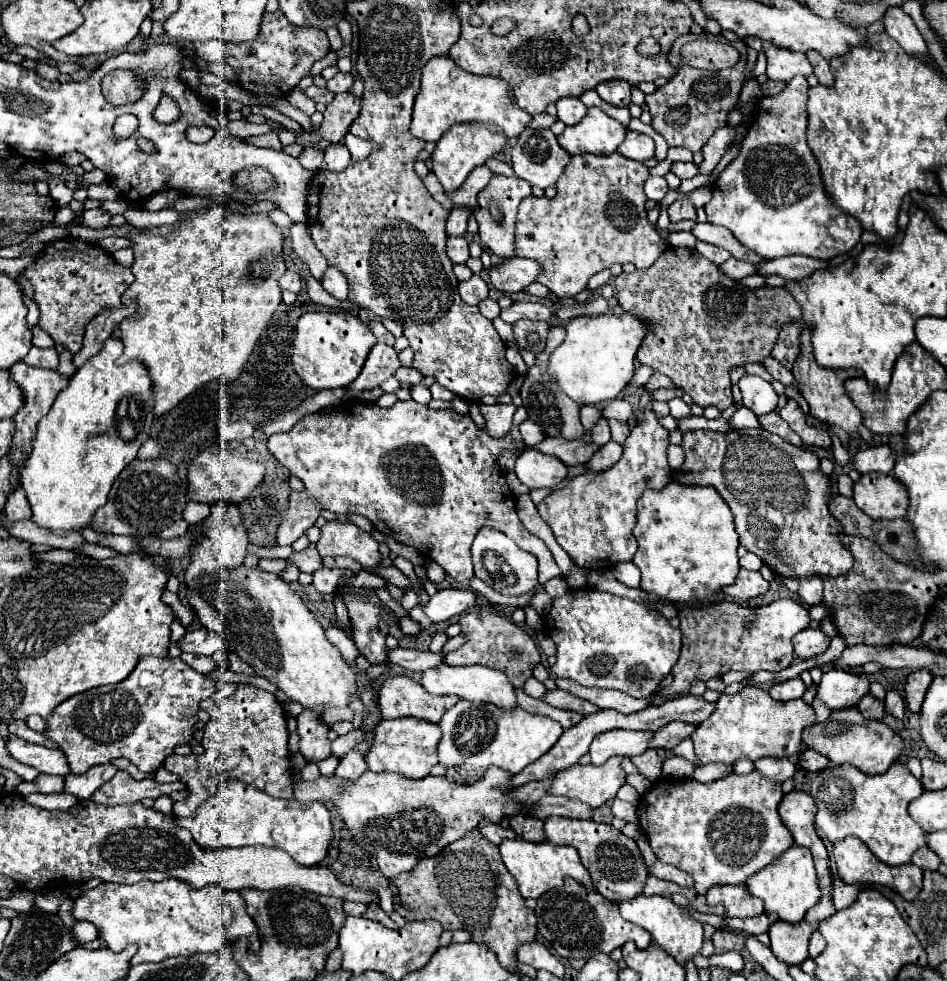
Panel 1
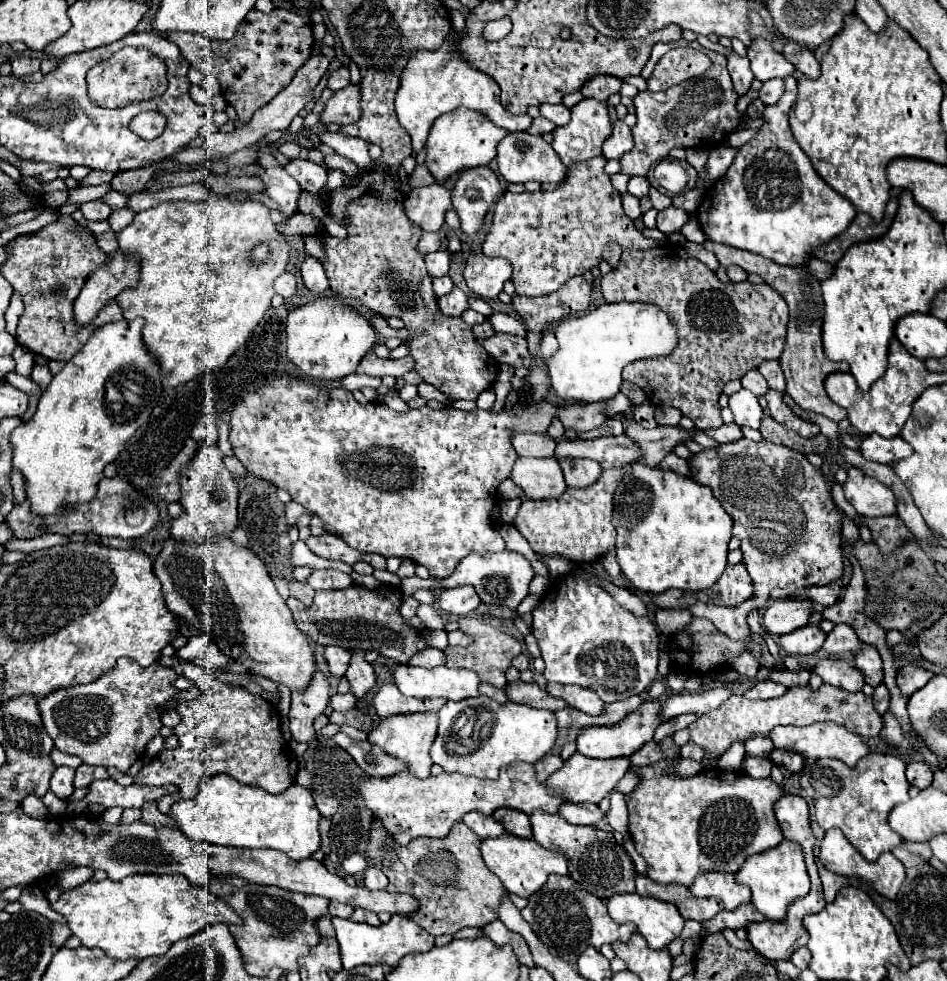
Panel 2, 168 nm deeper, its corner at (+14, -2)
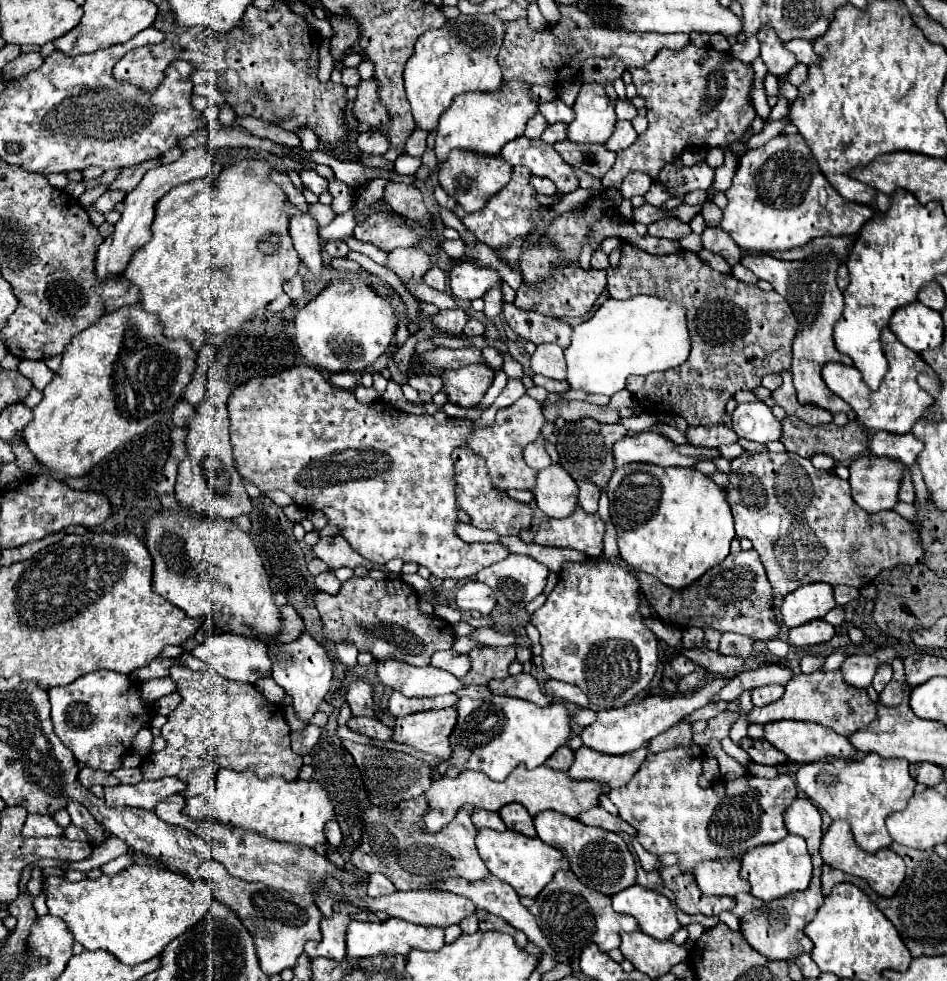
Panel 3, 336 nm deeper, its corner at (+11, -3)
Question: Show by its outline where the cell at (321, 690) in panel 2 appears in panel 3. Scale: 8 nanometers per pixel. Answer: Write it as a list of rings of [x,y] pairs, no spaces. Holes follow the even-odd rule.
[[[304,630],[294,642],[288,642],[286,646],[278,644],[270,650],[270,658],[272,658],[272,678],[278,686],[282,686],[286,690],[288,696],[292,696],[294,700],[294,710],[296,714],[300,714],[300,718],[304,718],[306,722],[314,716],[314,712],[318,710],[318,704],[324,700],[328,688],[330,688],[330,680],[332,680],[332,660],[328,658],[326,650]]]

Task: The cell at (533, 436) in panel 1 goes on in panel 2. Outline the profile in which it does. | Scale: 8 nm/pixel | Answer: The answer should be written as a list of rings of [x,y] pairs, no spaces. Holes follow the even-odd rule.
[[[515,433],[513,447],[519,455],[527,457],[553,457],[555,439],[547,433]]]

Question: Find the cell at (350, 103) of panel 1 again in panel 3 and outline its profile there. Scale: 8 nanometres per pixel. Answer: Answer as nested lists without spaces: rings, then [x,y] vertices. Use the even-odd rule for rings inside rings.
[[[374,78],[362,80],[358,84],[358,96],[354,100],[354,114],[360,122],[370,124],[372,128],[390,124],[390,112],[378,96],[378,82]]]

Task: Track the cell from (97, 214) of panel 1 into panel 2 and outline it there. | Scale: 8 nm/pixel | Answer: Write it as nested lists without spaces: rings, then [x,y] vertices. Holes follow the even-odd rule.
[[[103,201],[83,203],[83,205],[79,207],[79,211],[83,213],[83,217],[85,217],[87,221],[103,221],[103,219],[107,219],[107,217],[111,215],[109,205],[105,205]]]

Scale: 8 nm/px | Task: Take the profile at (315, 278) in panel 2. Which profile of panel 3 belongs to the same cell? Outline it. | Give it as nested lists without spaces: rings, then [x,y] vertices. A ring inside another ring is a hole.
[[[294,214],[290,218],[290,236],[300,260],[312,274],[322,272],[322,244],[318,238],[318,222],[308,214]]]

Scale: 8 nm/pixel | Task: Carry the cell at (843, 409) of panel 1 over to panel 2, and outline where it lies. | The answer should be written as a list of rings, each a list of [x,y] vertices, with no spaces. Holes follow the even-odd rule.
[[[705,241],[703,243],[705,249],[709,249],[711,253],[717,255],[719,263],[723,267],[727,265],[739,265],[743,267],[747,273],[757,273],[765,279],[767,285],[771,285],[789,305],[789,313],[791,313],[791,319],[789,319],[789,325],[787,325],[787,339],[785,339],[785,347],[783,347],[783,353],[781,353],[781,369],[785,373],[785,381],[787,381],[787,387],[785,391],[793,397],[793,401],[805,409],[805,411],[815,411],[815,413],[821,413],[825,417],[829,417],[831,421],[839,423],[841,419],[847,417],[845,409],[835,405],[829,395],[825,393],[825,379],[827,375],[831,373],[839,373],[839,371],[849,371],[849,365],[845,363],[833,363],[825,357],[823,349],[821,349],[821,321],[823,321],[823,301],[821,301],[821,287],[819,287],[819,281],[809,277],[809,271],[805,271],[805,265],[801,267],[783,267],[783,265],[777,265],[761,255],[753,255],[749,251],[741,251],[741,249],[735,249],[735,247],[729,247],[729,245],[723,245],[723,243],[715,243],[715,241]]]

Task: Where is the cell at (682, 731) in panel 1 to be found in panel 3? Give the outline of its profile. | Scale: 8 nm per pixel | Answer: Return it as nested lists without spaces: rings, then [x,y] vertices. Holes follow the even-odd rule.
[[[714,702],[714,704],[708,704],[708,706],[704,706],[704,708],[696,710],[696,712],[692,712],[686,720],[688,720],[688,722],[694,722],[694,720],[710,720],[710,718],[718,716],[718,714],[724,712],[724,710],[728,710],[728,702]]]

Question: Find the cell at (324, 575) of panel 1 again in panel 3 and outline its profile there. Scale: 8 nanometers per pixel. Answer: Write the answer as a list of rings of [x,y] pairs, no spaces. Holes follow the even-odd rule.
[[[332,570],[318,574],[314,580],[316,580],[316,588],[318,588],[320,592],[336,594],[336,592],[340,590],[340,580],[334,576],[334,572],[332,572]]]

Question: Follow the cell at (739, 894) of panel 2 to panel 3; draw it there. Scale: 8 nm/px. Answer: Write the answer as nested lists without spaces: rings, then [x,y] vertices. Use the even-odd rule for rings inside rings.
[[[704,860],[694,868],[696,882],[706,896],[736,896],[740,892],[750,892],[746,880],[738,876],[740,860]]]

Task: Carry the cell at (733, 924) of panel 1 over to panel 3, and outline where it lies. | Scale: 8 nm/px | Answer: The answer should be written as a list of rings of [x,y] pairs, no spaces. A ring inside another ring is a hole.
[[[738,894],[736,896],[736,908],[732,910],[738,918],[742,918],[744,914],[748,914],[750,910],[754,910],[754,908],[760,908],[762,906],[762,902],[756,898],[756,896],[752,896],[752,894]]]

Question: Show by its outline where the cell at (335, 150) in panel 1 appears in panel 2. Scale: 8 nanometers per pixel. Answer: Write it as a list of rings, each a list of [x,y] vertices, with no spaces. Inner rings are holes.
[[[293,159],[285,165],[287,173],[301,185],[303,191],[317,195],[327,183],[327,169],[307,159]]]

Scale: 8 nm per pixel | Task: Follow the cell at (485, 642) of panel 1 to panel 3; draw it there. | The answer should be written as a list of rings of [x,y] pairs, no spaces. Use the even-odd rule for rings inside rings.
[[[474,648],[470,654],[472,670],[466,674],[464,684],[488,684],[492,678],[506,678],[508,666],[516,658],[516,648]]]

